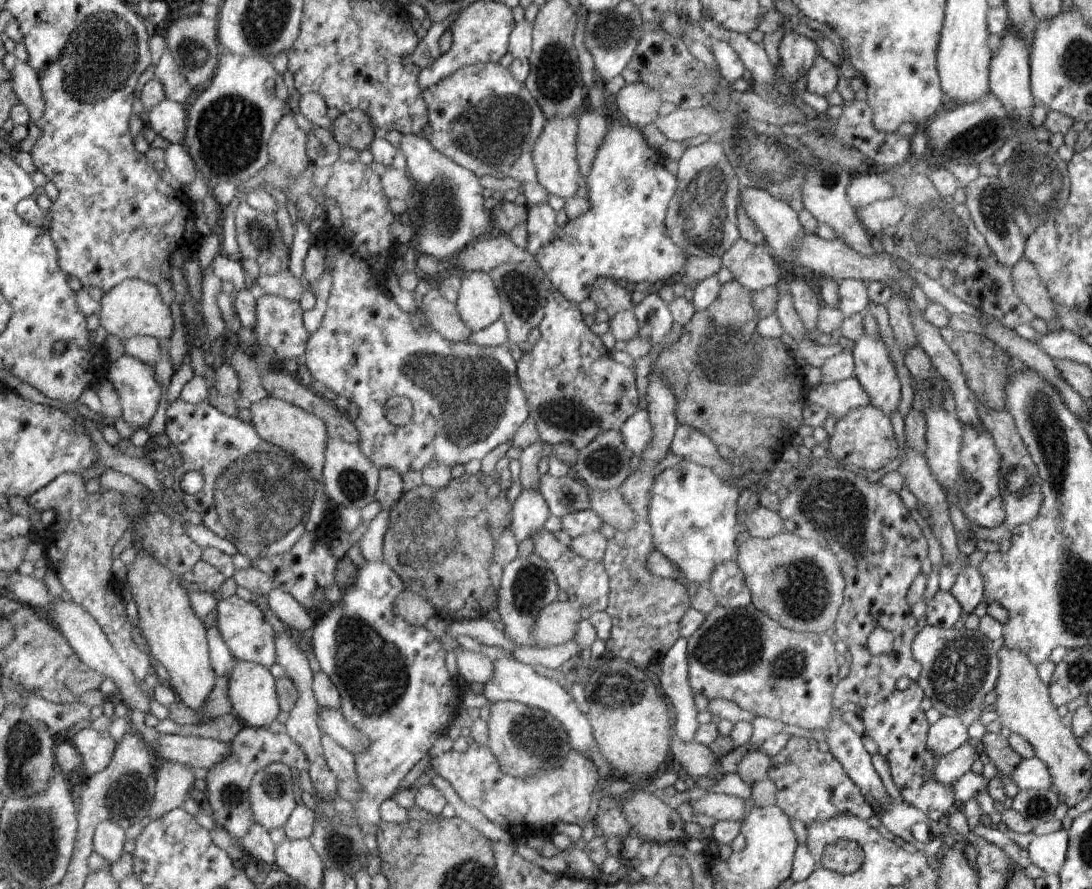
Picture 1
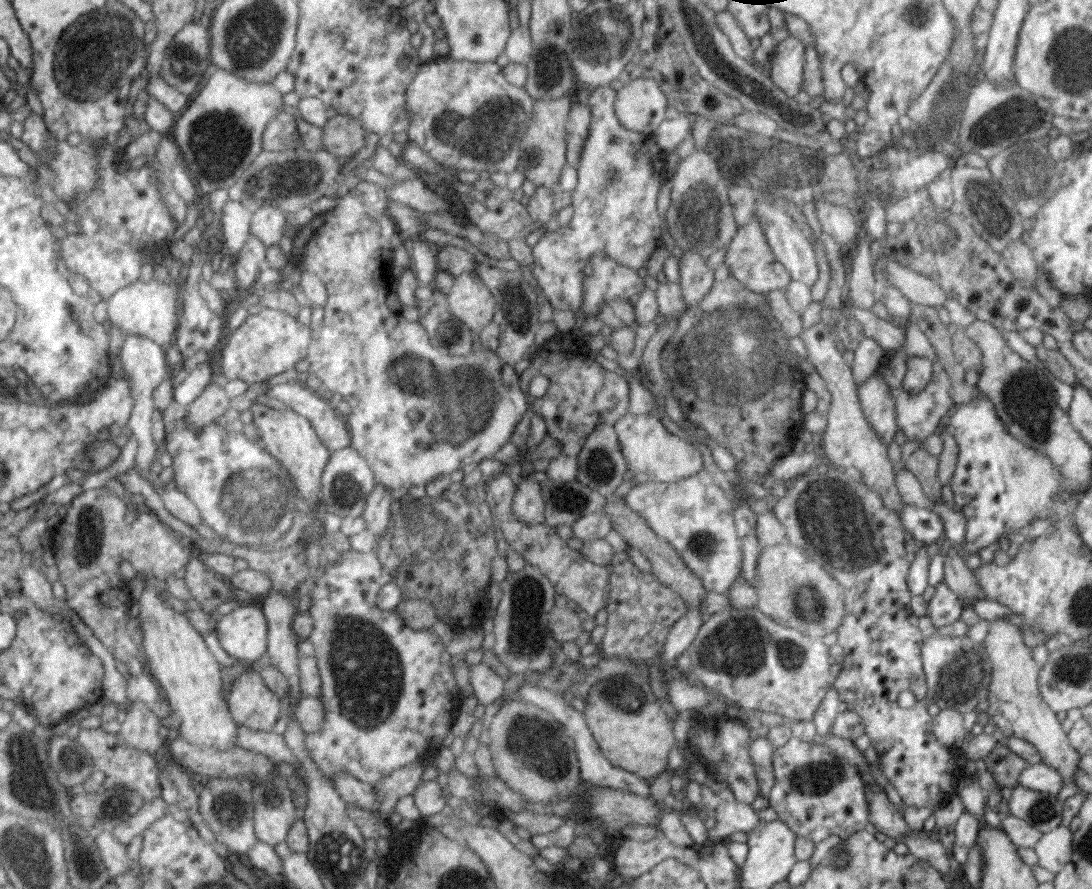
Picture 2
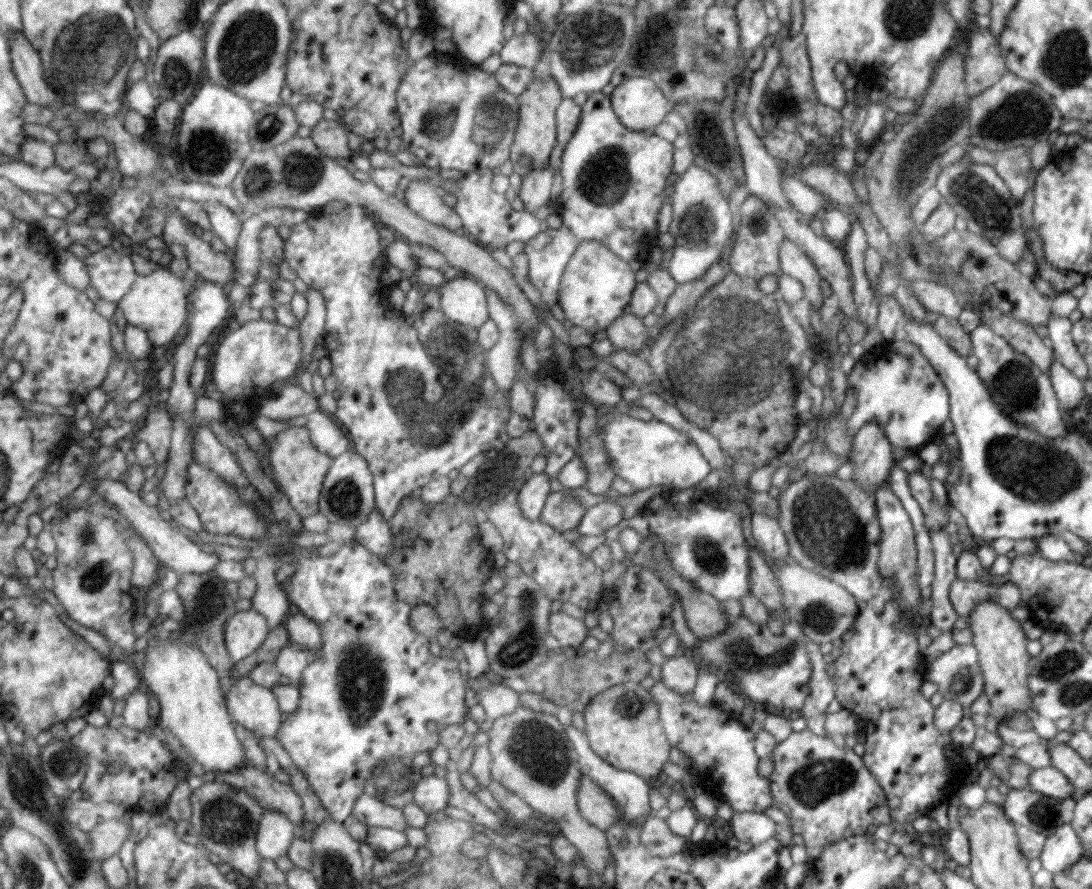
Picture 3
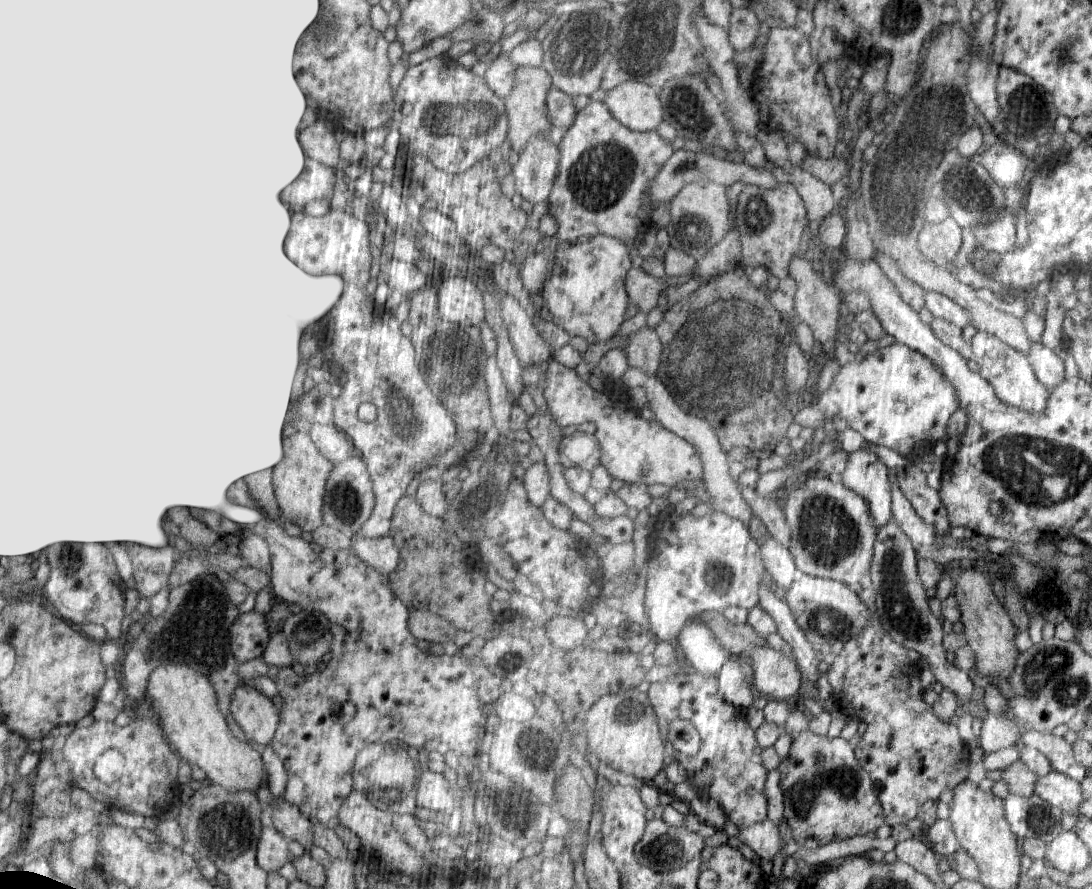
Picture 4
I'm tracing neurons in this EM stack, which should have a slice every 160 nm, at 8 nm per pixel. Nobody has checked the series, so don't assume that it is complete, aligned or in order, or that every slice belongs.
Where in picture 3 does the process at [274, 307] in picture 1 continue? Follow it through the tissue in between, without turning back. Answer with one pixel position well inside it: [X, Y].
[248, 361]

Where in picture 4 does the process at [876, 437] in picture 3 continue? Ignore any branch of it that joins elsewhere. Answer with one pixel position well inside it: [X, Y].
[865, 474]

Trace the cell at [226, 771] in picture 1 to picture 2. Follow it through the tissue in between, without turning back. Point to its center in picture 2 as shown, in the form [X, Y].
[227, 807]

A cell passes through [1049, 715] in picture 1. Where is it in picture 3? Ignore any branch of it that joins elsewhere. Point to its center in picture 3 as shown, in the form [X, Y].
[1003, 656]

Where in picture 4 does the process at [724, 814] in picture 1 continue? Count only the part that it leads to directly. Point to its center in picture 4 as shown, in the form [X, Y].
[764, 837]

